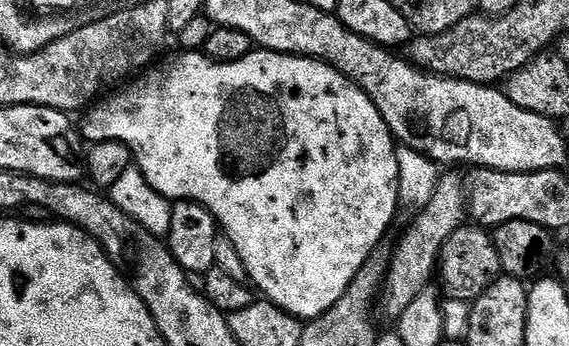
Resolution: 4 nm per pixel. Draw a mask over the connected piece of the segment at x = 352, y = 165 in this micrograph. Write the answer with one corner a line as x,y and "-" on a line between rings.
255,48
243,58
232,62
212,62
210,58
195,52
179,52
176,58
161,62
143,72
148,74
140,73
119,88
124,90
116,89
112,98
104,97
86,111
88,114
83,122
83,134
88,138
88,143
120,142
128,147
134,165
160,196
179,204
203,207
215,219
218,229
235,245
237,256
247,269
250,285
255,285
263,293
260,295
278,306
284,315
296,314
302,320
314,320
326,314
350,287
359,269
367,261
369,251
376,245
374,242
386,232
391,222
391,201
394,203
397,198
397,178
392,167
390,170
387,166
375,166
374,162
374,158
385,157
393,147
391,132
384,124
383,117
376,114
366,94
334,66
298,54
278,54
272,50

